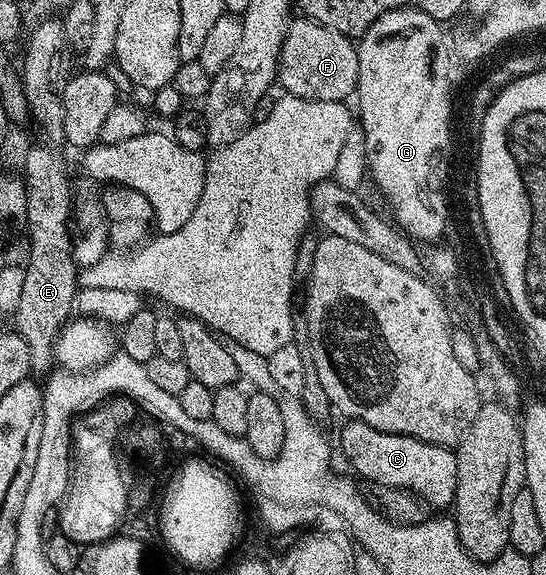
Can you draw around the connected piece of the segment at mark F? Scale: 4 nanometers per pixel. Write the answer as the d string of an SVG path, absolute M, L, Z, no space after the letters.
M294 18L283 41L277 78L280 90L295 97L332 103L348 100L348 95L350 98L356 92L359 81L357 43L343 32L322 27L313 19Z

